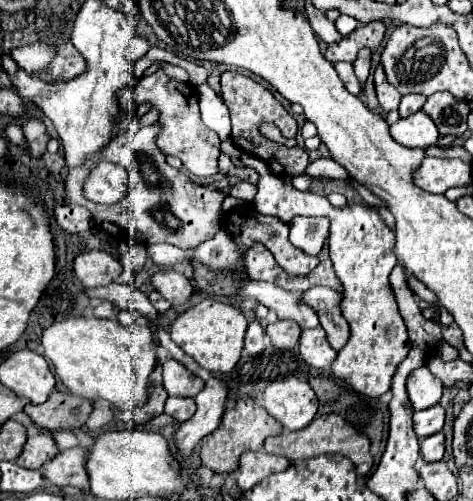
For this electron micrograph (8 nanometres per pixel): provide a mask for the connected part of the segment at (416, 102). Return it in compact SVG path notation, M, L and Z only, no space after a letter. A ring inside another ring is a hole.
M404 95L398 113L400 113L400 117L408 117L408 115L420 111L424 103L426 103L426 97L424 95Z

